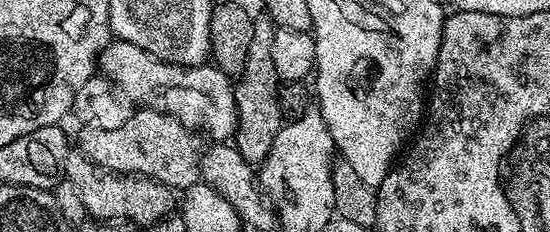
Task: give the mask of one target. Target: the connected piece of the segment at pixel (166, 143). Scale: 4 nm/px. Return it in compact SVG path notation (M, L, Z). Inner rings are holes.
M140 108L115 130L84 128L81 133L79 151L99 168L106 168L109 172L149 176L173 190L185 190L200 180L201 137L164 112Z

